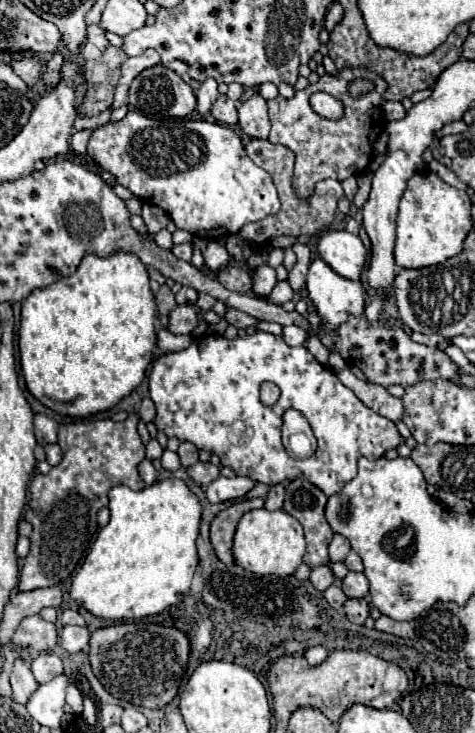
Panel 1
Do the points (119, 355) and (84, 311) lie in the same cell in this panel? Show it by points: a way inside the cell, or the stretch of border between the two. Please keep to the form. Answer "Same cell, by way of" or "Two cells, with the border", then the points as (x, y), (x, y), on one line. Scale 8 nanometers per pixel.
Same cell, by way of (121, 337), (109, 336), (93, 332)

